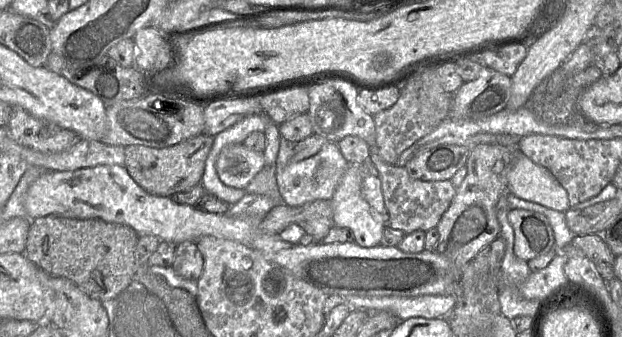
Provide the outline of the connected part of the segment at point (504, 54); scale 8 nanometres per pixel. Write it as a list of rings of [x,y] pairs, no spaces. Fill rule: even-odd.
[[[509,44],[491,48],[479,55],[468,58],[483,67],[491,68],[499,73],[512,77],[520,63],[526,58],[528,47],[523,44]]]

